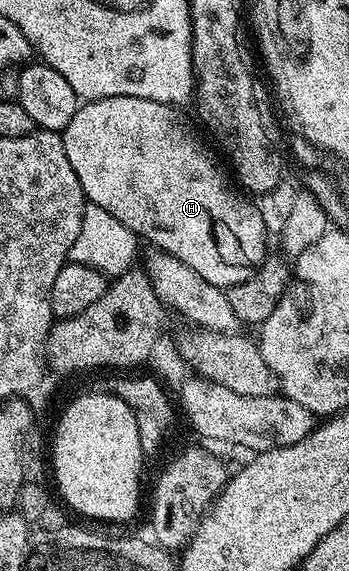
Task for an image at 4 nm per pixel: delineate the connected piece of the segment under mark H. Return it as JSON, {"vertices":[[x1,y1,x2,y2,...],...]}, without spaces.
{"vertices":[[142,97,85,102,77,106,70,125,62,132,66,157,70,157,70,165,78,173,85,200,91,206,106,209,141,240,149,239,153,248,169,251,178,261,190,265,198,277,206,277,210,285,227,289,245,283,269,254,270,232,264,228,259,206,233,186,226,171,224,176,207,145,176,111,179,110,173,104]]}

